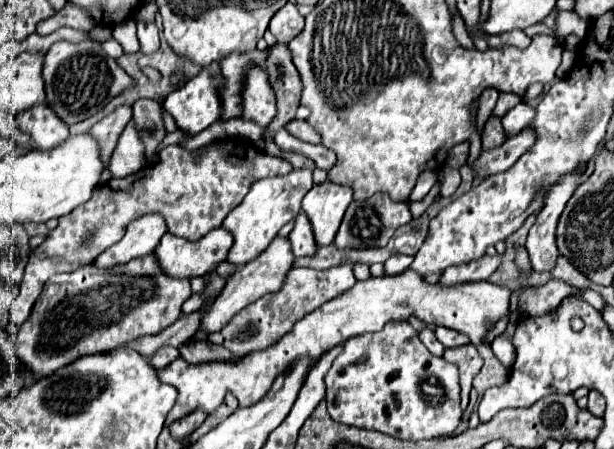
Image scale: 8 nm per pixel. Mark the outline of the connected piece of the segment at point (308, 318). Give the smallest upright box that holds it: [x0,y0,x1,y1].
[158,270,510,426]

